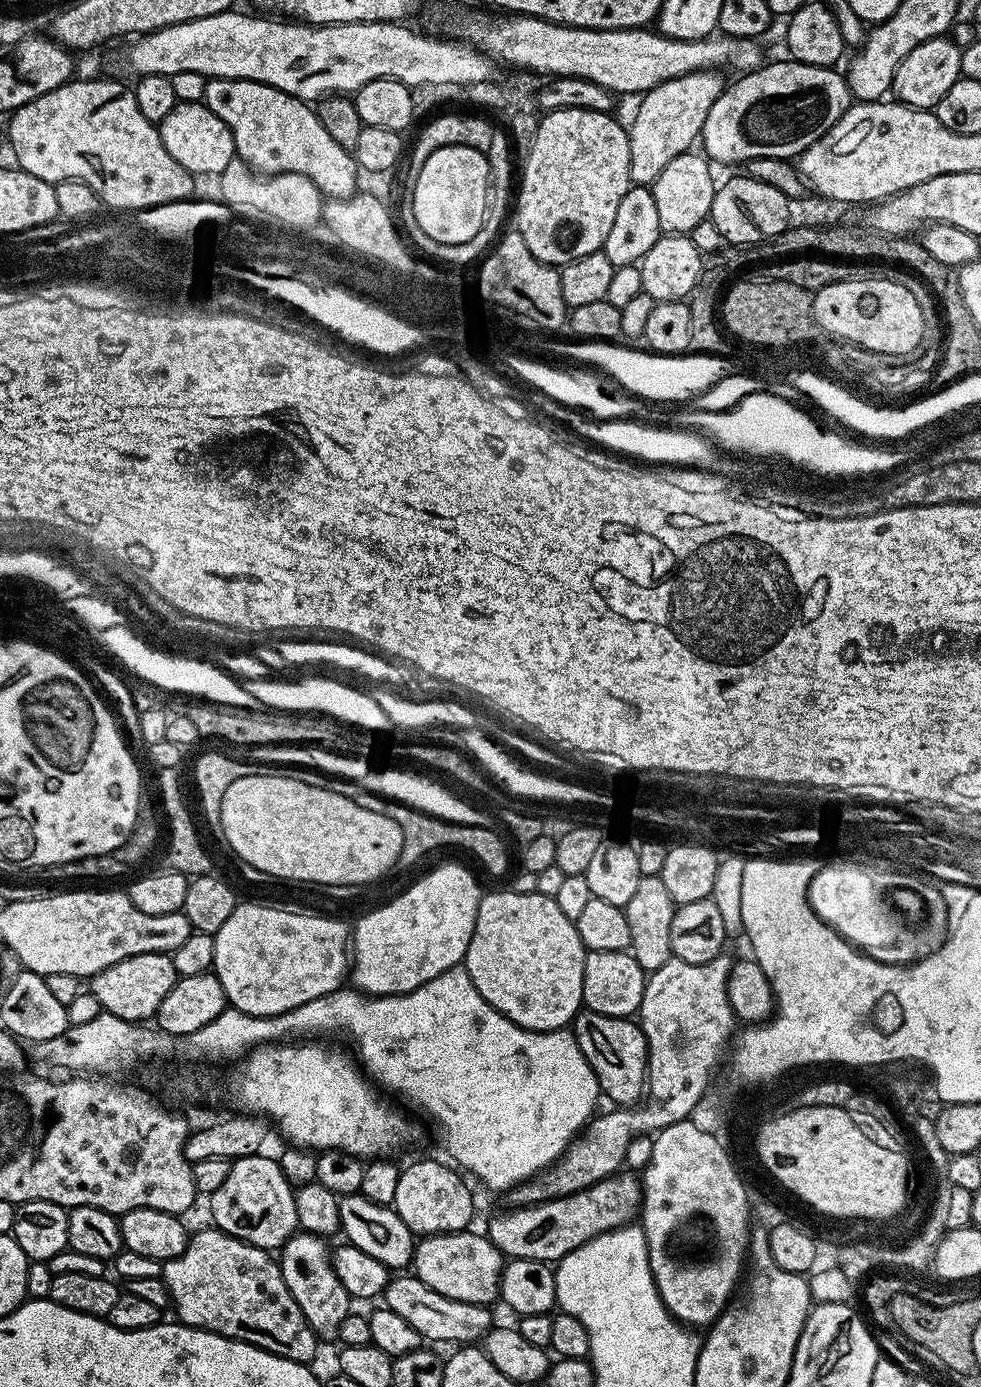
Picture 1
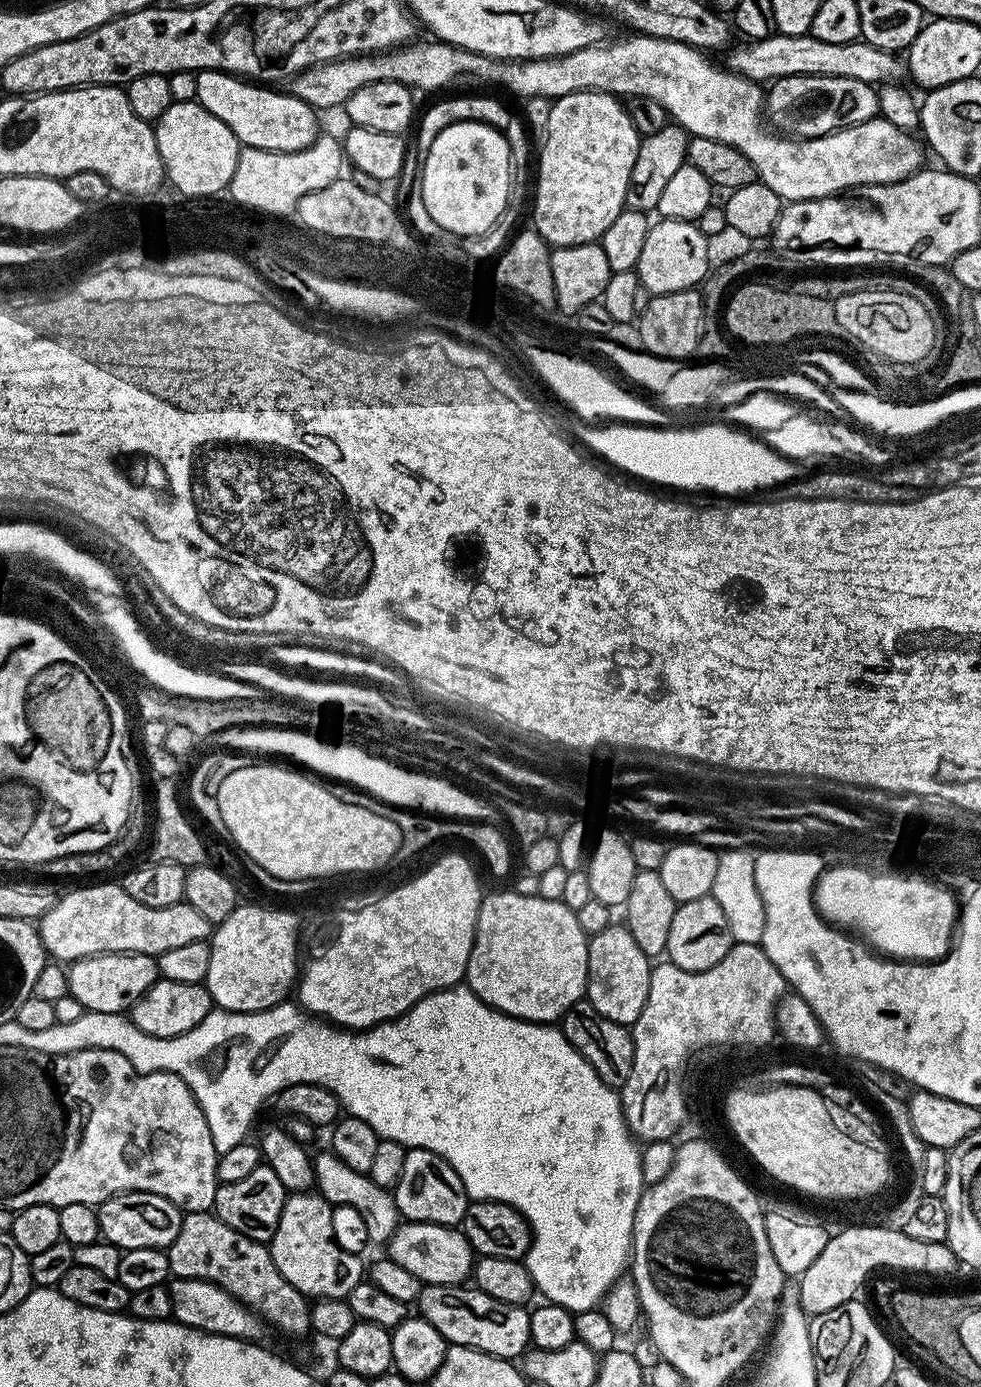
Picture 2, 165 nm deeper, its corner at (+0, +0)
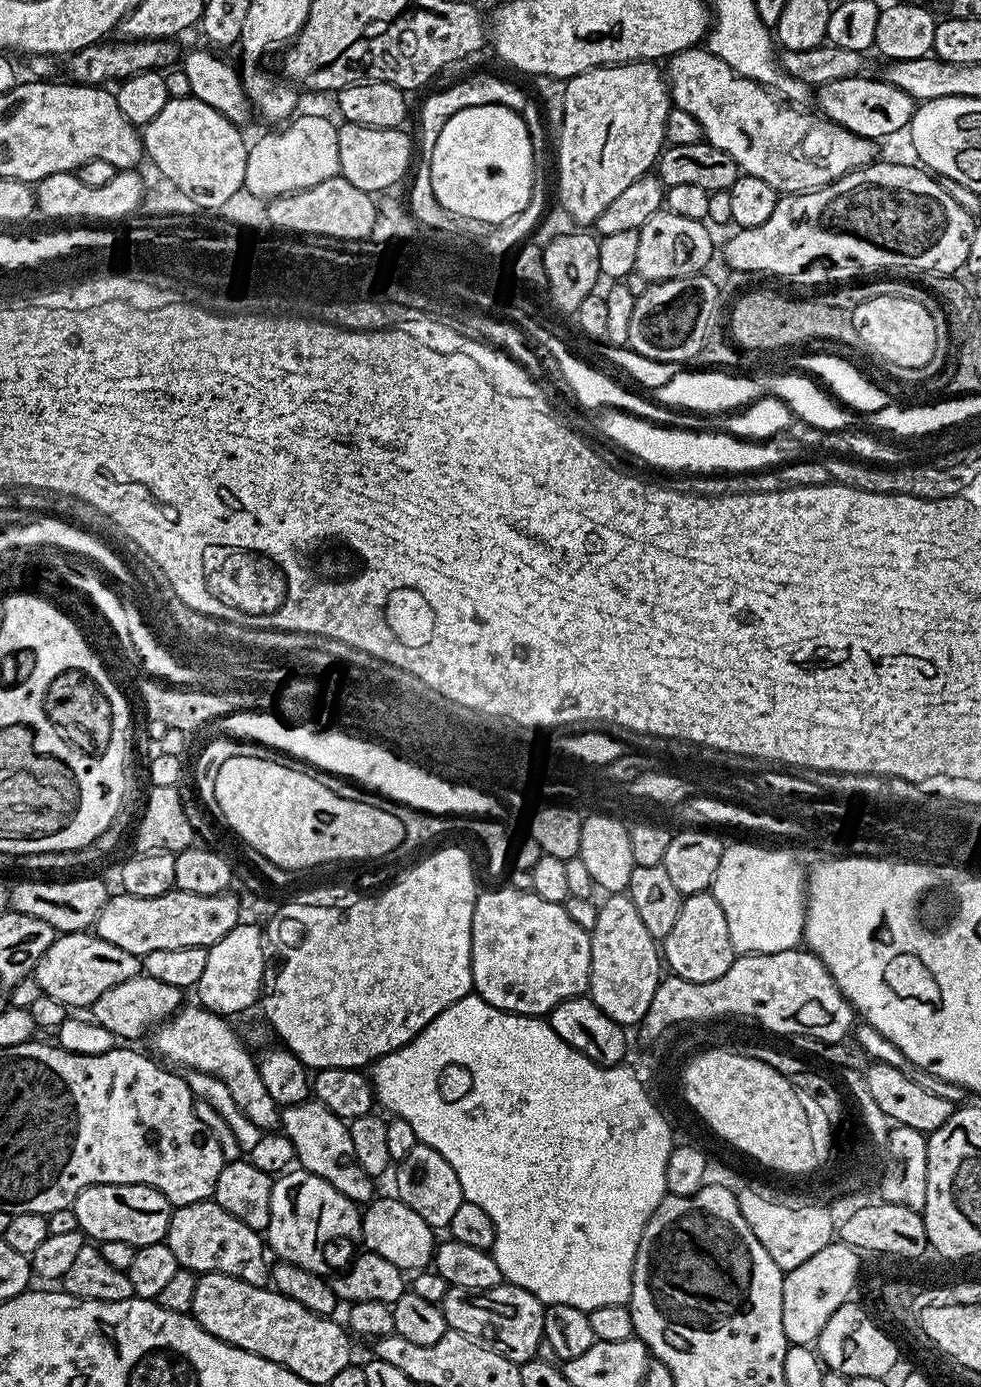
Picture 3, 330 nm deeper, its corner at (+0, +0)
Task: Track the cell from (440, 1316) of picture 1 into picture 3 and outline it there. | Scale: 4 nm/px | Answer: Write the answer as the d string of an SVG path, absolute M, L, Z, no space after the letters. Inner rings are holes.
M502 1282L481 1292L449 1287L439 1306L451 1331L478 1338L480 1343L502 1354L502 1358L511 1360L517 1366L525 1360L533 1359L539 1353L536 1351L542 1348L545 1305L534 1298L534 1294L518 1286Z

